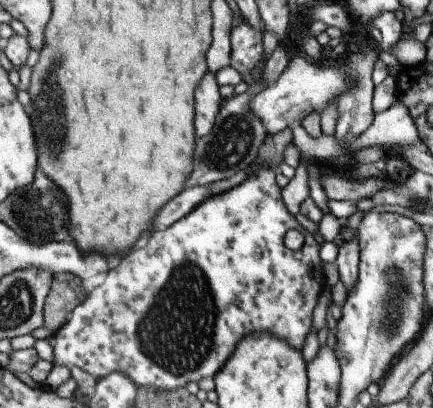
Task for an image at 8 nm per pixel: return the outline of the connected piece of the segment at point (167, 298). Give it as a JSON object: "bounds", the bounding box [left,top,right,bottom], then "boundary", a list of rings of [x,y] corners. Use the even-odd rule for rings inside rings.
{"bounds":[51,165,325,391],"boundary":[[[259,165],[255,167],[239,184],[227,189],[223,193],[214,194],[203,199],[195,208],[192,208],[187,216],[171,224],[169,228],[161,232],[153,232],[147,238],[147,244],[141,248],[133,248],[129,256],[125,254],[121,262],[115,263],[106,272],[102,284],[94,287],[91,292],[85,294],[84,299],[70,310],[66,321],[51,335],[53,365],[63,365],[70,369],[77,366],[94,378],[103,378],[106,374],[119,371],[126,374],[136,386],[151,385],[169,391],[185,386],[189,381],[197,382],[201,377],[211,377],[218,371],[226,358],[233,352],[233,347],[238,340],[247,333],[255,331],[269,331],[275,336],[283,337],[293,348],[301,350],[303,340],[307,336],[311,326],[312,310],[317,302],[319,293],[325,285],[322,264],[319,259],[319,244],[313,239],[313,235],[302,229],[299,223],[286,211],[280,199],[280,188],[275,182],[275,170],[271,167]],[[289,230],[297,230],[303,236],[302,246],[292,251],[283,245],[283,236]]]}

